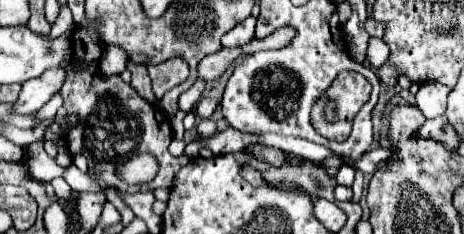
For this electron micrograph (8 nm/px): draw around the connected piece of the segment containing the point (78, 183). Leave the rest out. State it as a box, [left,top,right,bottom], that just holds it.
[63,164,107,192]

